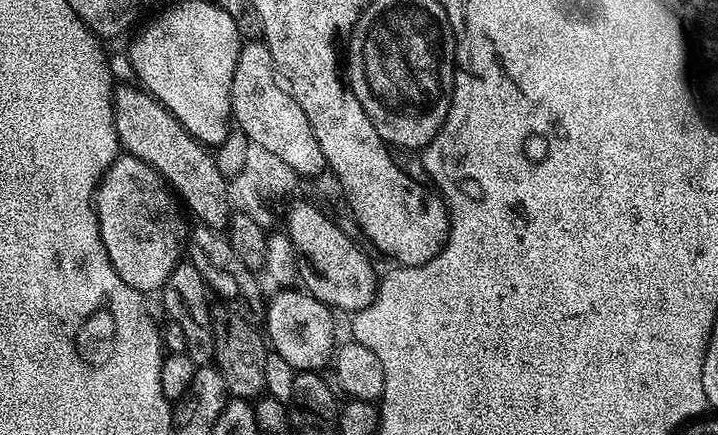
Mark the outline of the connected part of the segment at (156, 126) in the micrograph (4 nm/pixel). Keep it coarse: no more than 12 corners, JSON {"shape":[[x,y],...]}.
{"shape":[[139,87],[114,92],[116,133],[203,227],[234,205],[215,155]]}

